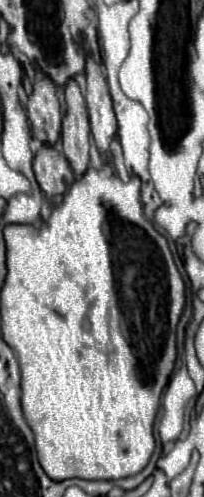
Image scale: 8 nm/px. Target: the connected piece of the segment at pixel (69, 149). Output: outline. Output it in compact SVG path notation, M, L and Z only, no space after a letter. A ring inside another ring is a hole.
M75 78L63 86L65 114L61 124L61 152L79 178L89 168L89 116Z

